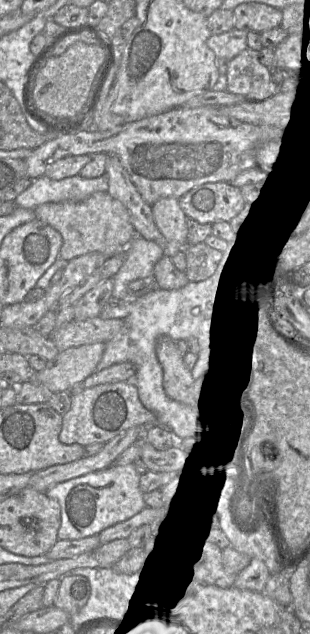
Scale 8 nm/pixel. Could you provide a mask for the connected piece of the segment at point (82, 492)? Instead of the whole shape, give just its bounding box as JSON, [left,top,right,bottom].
[46,464,146,540]

